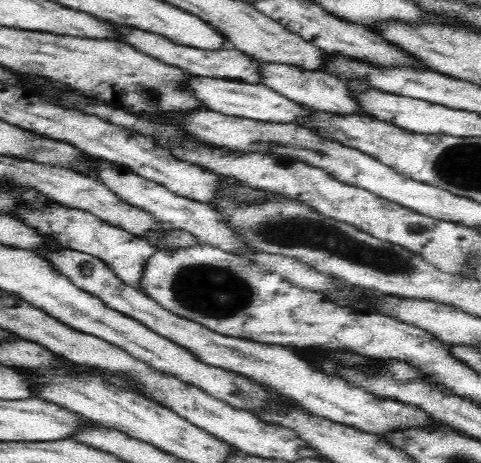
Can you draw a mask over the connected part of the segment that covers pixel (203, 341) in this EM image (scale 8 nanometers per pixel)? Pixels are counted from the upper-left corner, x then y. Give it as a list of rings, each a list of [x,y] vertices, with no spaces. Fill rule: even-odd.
[[[70,249],[48,252],[44,255],[56,271],[68,276],[68,279],[81,290],[98,296],[104,301],[104,304],[108,305],[108,308],[124,313],[134,320],[140,320],[142,324],[148,324],[148,328],[152,328],[154,332],[160,332],[160,336],[188,349],[200,361],[242,374],[269,387],[276,394],[291,400],[315,416],[321,416],[336,424],[343,424],[379,437],[388,436],[390,432],[398,432],[398,430],[424,430],[424,428],[444,428],[445,426],[444,423],[434,419],[416,405],[380,397],[358,385],[352,385],[340,375],[320,371],[318,367],[293,352],[291,348],[275,344],[260,344],[252,340],[240,340],[232,336],[220,336],[218,332],[212,332],[192,320],[184,320],[181,316],[172,314],[168,309],[162,307],[150,296],[126,286],[113,275],[104,262],[95,256]]]

